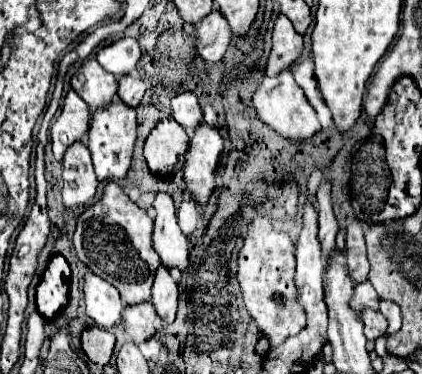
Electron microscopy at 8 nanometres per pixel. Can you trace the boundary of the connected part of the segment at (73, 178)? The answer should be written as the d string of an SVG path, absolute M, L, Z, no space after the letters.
M75 141L63 155L63 205L77 207L87 203L95 195L97 183L89 147L83 141Z

